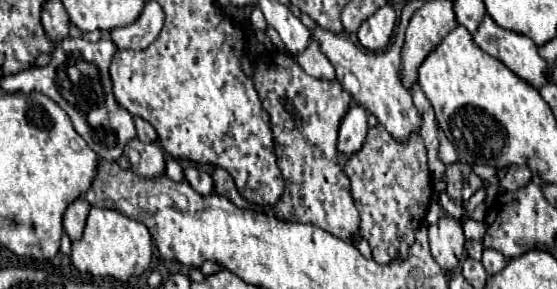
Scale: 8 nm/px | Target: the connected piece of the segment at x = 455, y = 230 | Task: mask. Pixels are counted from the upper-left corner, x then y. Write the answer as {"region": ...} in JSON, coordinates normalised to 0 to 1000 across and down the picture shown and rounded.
{"region":[[[797,744],[779,779],[768,785],[768,820],[772,820],[772,869],[783,910],[801,945],[819,931],[833,882],[833,806],[826,765],[808,744]]]}

